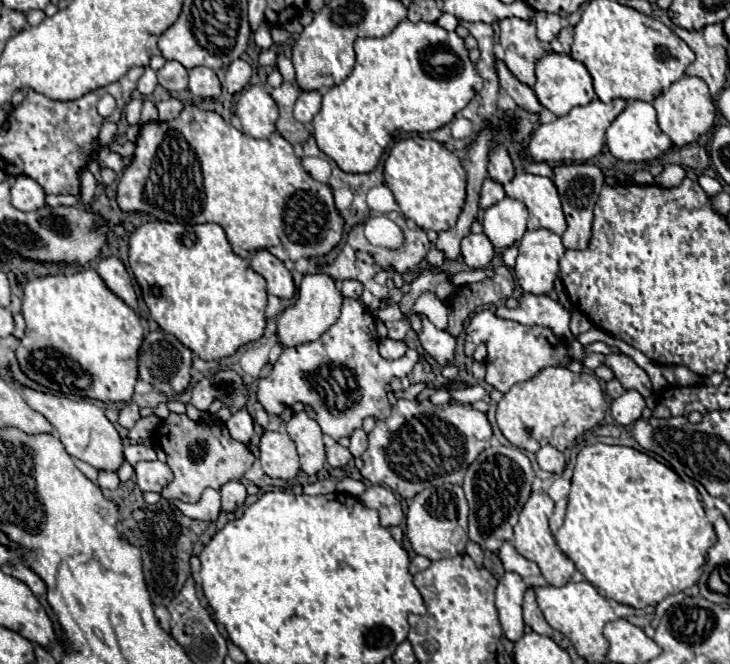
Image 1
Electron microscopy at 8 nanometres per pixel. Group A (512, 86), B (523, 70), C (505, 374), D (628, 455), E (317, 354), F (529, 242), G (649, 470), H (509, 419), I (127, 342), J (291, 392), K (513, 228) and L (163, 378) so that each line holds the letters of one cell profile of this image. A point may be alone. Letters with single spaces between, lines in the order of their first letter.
A
B
C
D G
E J
F
H
I
K
L

